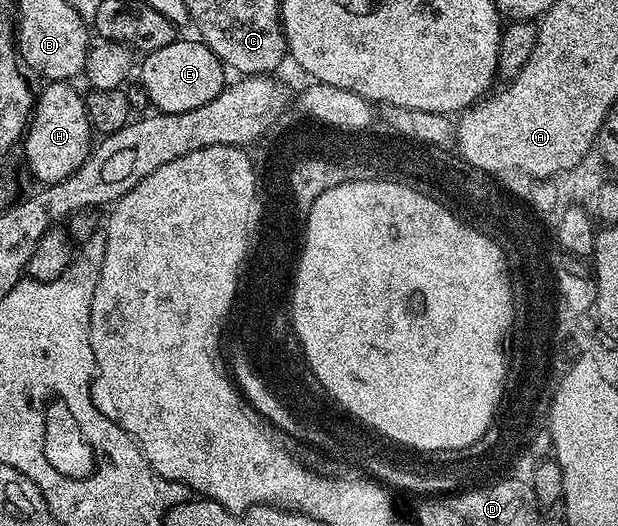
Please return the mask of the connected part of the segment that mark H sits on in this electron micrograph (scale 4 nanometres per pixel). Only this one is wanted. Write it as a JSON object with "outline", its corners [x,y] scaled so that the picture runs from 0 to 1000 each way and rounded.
{"outline":[[[115,154],[78,156],[76,167],[65,181],[61,175],[60,186],[55,190],[50,232],[44,236],[44,247],[34,266],[34,289],[37,287],[37,302],[44,308],[52,337],[65,340],[65,350],[81,352],[112,338],[139,306],[141,297],[150,285],[150,264],[147,272],[150,243],[141,221],[141,200],[136,183],[121,175],[121,162]]]}

